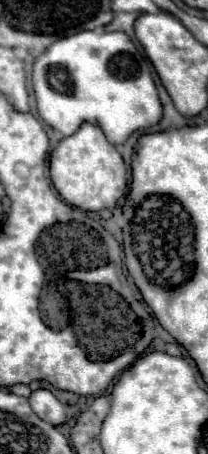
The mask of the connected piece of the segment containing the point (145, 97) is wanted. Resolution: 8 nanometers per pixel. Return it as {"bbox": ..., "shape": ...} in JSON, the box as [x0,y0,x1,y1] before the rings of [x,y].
{"bbox":[32,30,162,145],"shape":[[[86,30],[56,41],[34,61],[32,85],[40,117],[64,137],[74,135],[82,123],[98,123],[112,145],[122,145],[136,131],[150,129],[162,119],[148,59],[120,31]]]}

